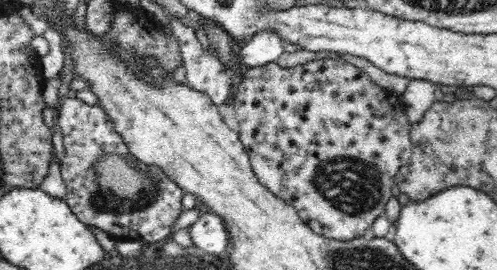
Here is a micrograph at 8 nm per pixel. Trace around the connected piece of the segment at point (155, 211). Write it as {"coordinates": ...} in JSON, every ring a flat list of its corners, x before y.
{"coordinates":[[63,97,58,124,64,140,61,175,67,188,65,201,74,215,78,214,80,222,103,230,113,239,139,239,143,243,159,244,173,234,172,229,183,214,182,198,185,192,160,167,144,164,133,157,101,106,90,106,78,98]]}

